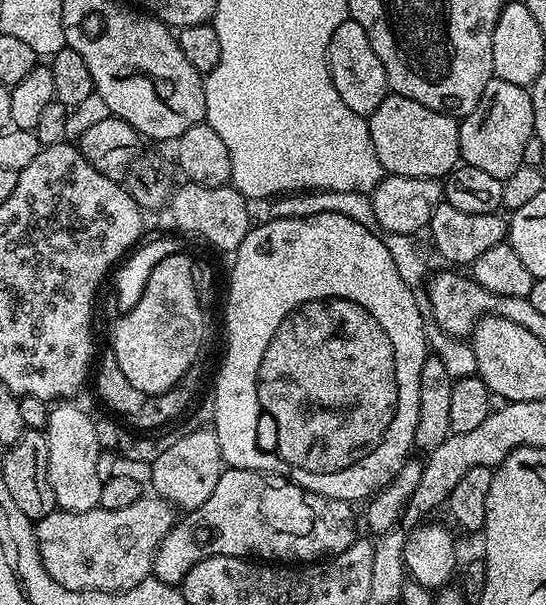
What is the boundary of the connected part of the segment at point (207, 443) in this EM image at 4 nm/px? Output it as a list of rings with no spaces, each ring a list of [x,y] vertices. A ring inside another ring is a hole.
[[[204,428],[189,432],[189,436],[181,436],[177,444],[159,451],[157,460],[150,463],[151,486],[155,489],[152,491],[180,511],[195,510],[205,504],[205,500],[209,500],[213,488],[217,488],[217,480],[221,480],[224,469],[221,444],[217,444],[214,429]]]

